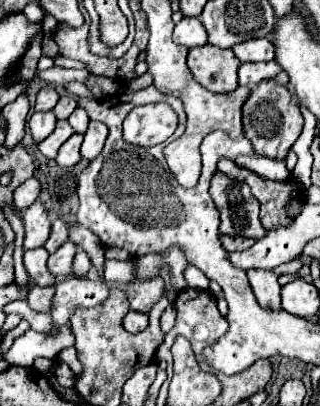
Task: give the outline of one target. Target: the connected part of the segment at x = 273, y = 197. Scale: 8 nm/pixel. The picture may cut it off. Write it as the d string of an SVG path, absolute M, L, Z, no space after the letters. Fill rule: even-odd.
M221 159L219 167L221 173L227 177L235 177L237 181L245 181L253 195L257 197L261 205L261 225L271 231L275 227L289 227L293 223L293 217L289 215L289 205L293 203L293 181L271 181L255 175L253 171L247 171L245 167L239 167L231 159Z

